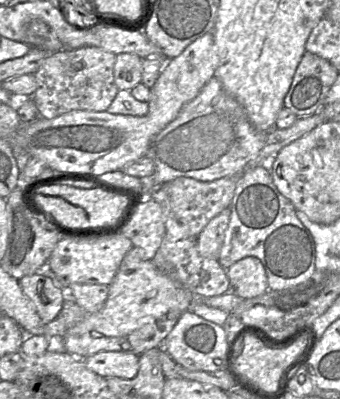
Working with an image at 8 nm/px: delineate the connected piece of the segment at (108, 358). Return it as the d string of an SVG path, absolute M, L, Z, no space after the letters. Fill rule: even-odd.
M102 351L83 359L92 372L104 377L131 379L139 369L139 355L124 351Z

